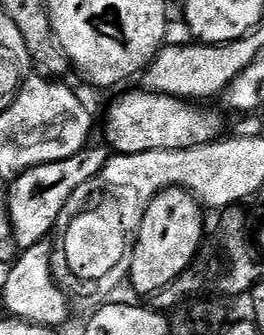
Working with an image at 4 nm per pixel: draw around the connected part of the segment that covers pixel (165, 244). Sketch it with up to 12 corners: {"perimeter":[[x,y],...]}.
{"perimeter":[[170,187],[140,223],[127,279],[144,298],[193,267],[200,201]]}

